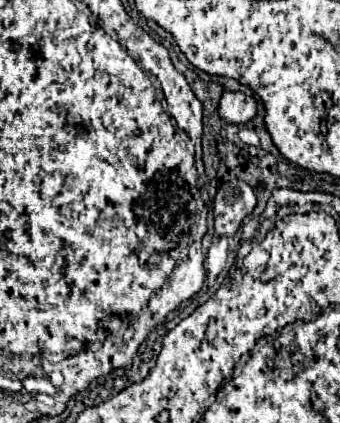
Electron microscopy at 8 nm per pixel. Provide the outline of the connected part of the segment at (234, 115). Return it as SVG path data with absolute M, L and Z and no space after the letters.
M224 91L218 103L218 115L226 123L242 125L256 115L256 101L252 95L244 95L242 91Z

